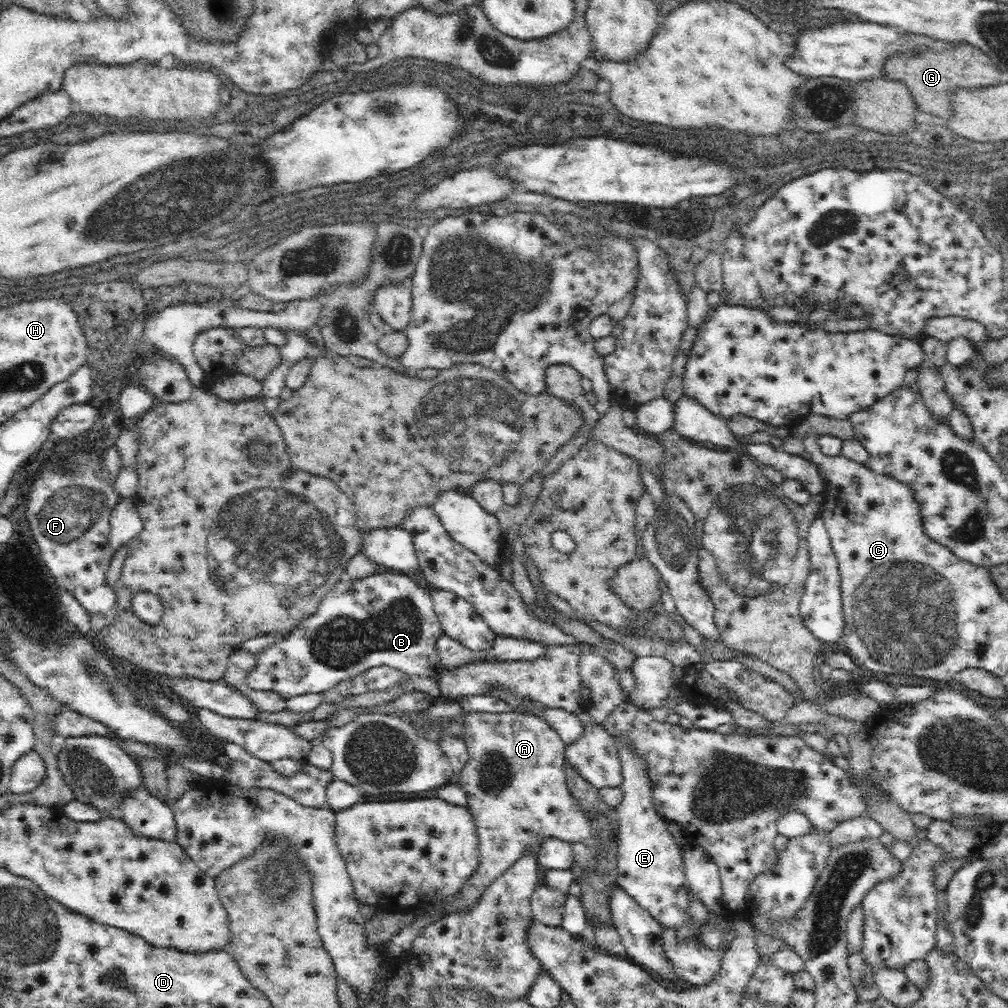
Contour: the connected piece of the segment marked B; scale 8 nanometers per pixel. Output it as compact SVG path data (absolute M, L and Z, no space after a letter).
M346 572L320 602L317 612L300 621L286 639L261 648L256 654L253 670L246 676L246 684L255 691L278 693L290 699L308 693L324 693L344 680L380 665L398 669L407 676L431 676L440 681L442 674L454 672L439 658L439 640L444 635L438 615L433 608L429 588L420 588L414 580L402 572L380 572L357 580L351 580Z

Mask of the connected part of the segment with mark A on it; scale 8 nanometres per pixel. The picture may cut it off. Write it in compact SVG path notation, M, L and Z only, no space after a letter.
M473 711L472 713L466 713L460 720L461 722L461 736L465 740L468 749L468 762L465 763L458 778L455 781L464 788L467 800L467 809L472 813L476 828L477 837L479 838L479 867L475 870L475 873L462 885L462 888L457 894L454 894L449 898L450 904L448 904L448 914L452 912L460 912L465 908L472 906L479 896L491 886L492 882L496 880L504 871L511 868L516 864L518 860L522 860L526 854L534 853L536 846L539 846L546 837L559 838L565 842L570 842L574 845L588 846L594 853L602 853L603 849L611 844L611 840L614 840L614 836L618 835L618 814L616 807L605 806L599 813L590 813L590 811L583 810L582 805L571 793L571 790L567 787L567 780L564 772L564 760L565 760L565 742L560 738L560 735L556 730L552 729L552 726L545 724L540 720L540 717L533 715L532 713L523 712L490 712L490 711Z

